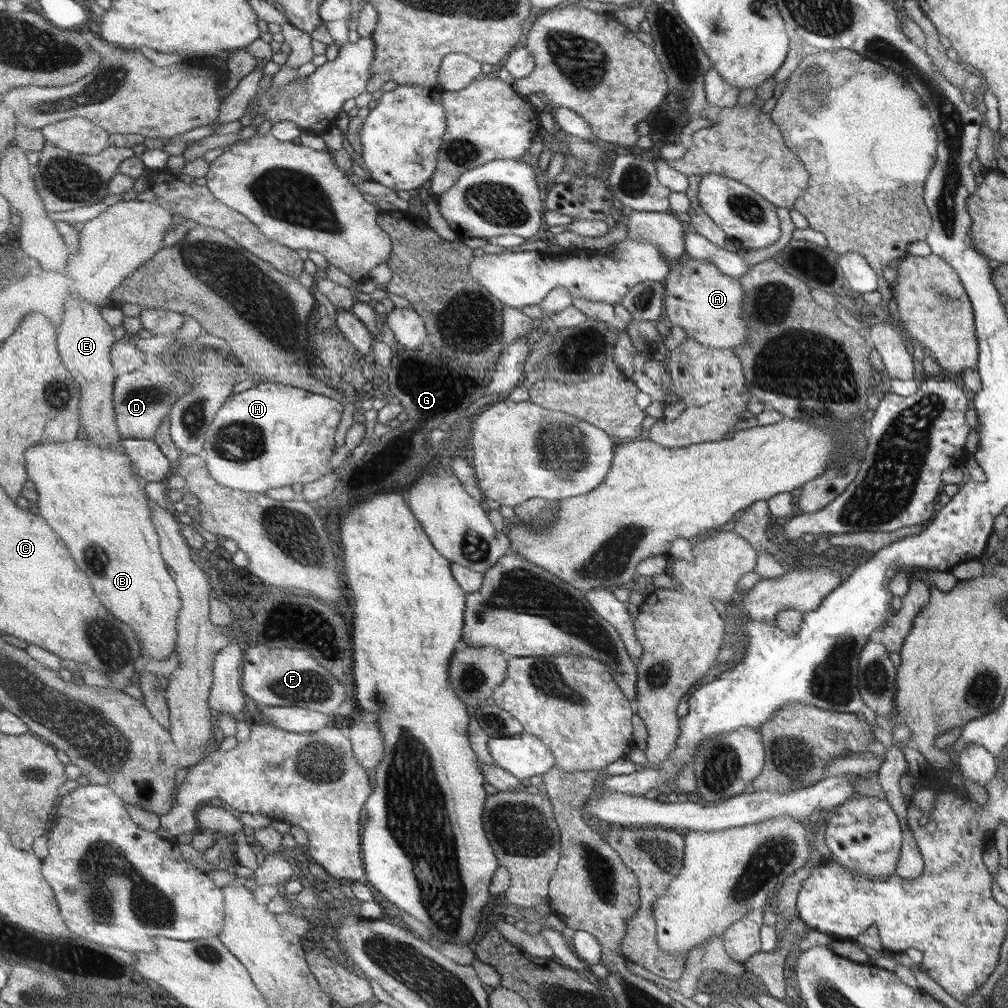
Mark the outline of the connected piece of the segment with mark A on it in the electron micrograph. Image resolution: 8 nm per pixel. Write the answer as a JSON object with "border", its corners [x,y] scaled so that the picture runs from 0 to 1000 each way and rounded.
{"border":[[[683,258],[665,270],[659,280],[661,286],[661,313],[668,323],[677,323],[687,338],[709,347],[725,347],[739,335],[739,325],[734,317],[733,306],[737,284],[733,278],[718,274],[705,260]]]}

